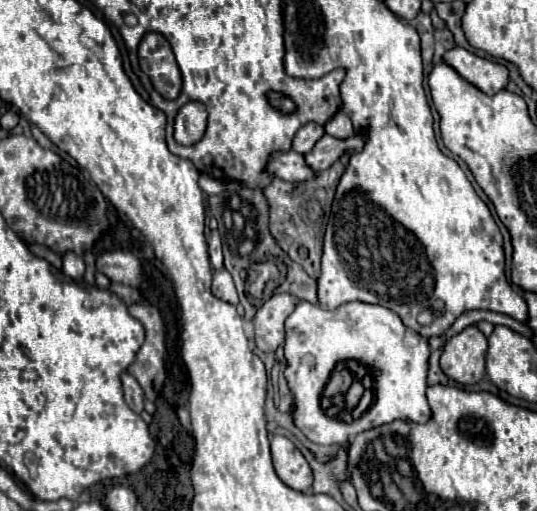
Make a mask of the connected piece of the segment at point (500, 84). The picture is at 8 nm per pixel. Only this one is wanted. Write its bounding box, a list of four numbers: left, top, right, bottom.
[444,48,508,94]

